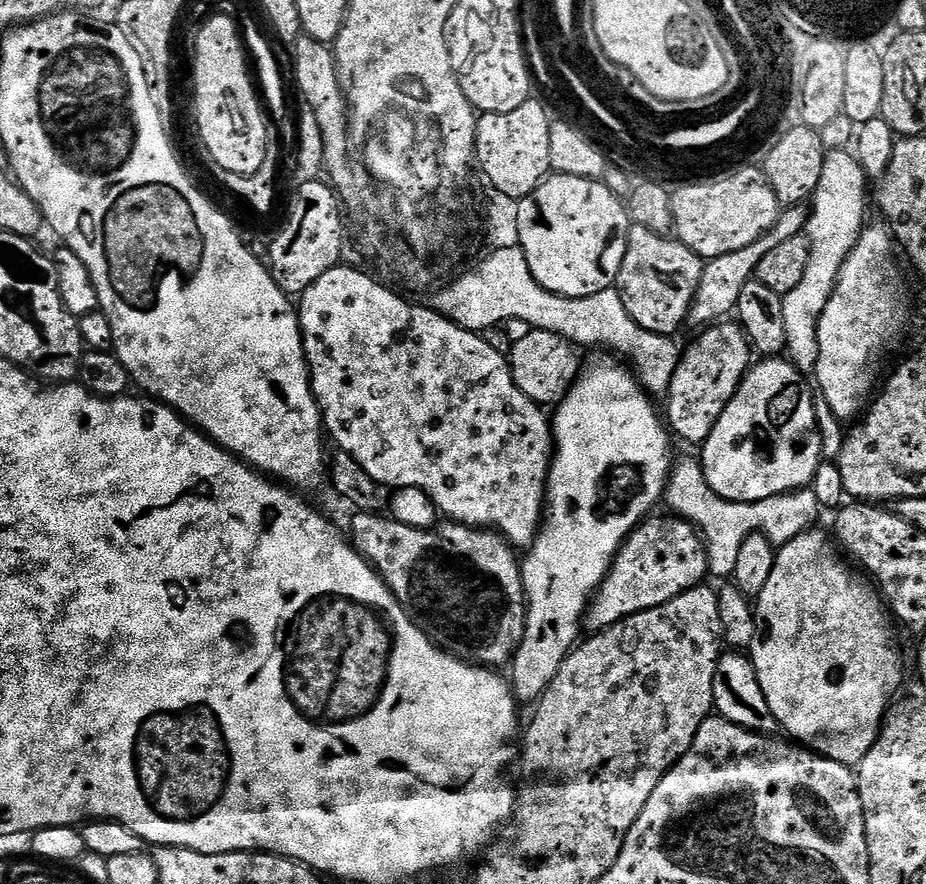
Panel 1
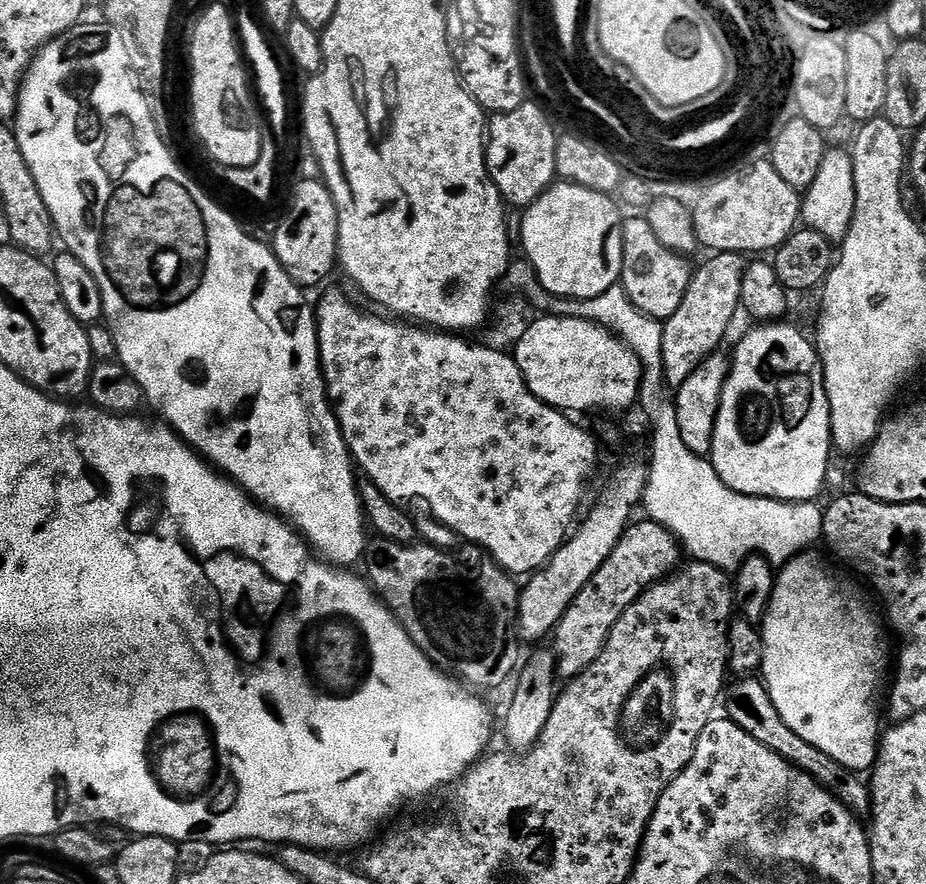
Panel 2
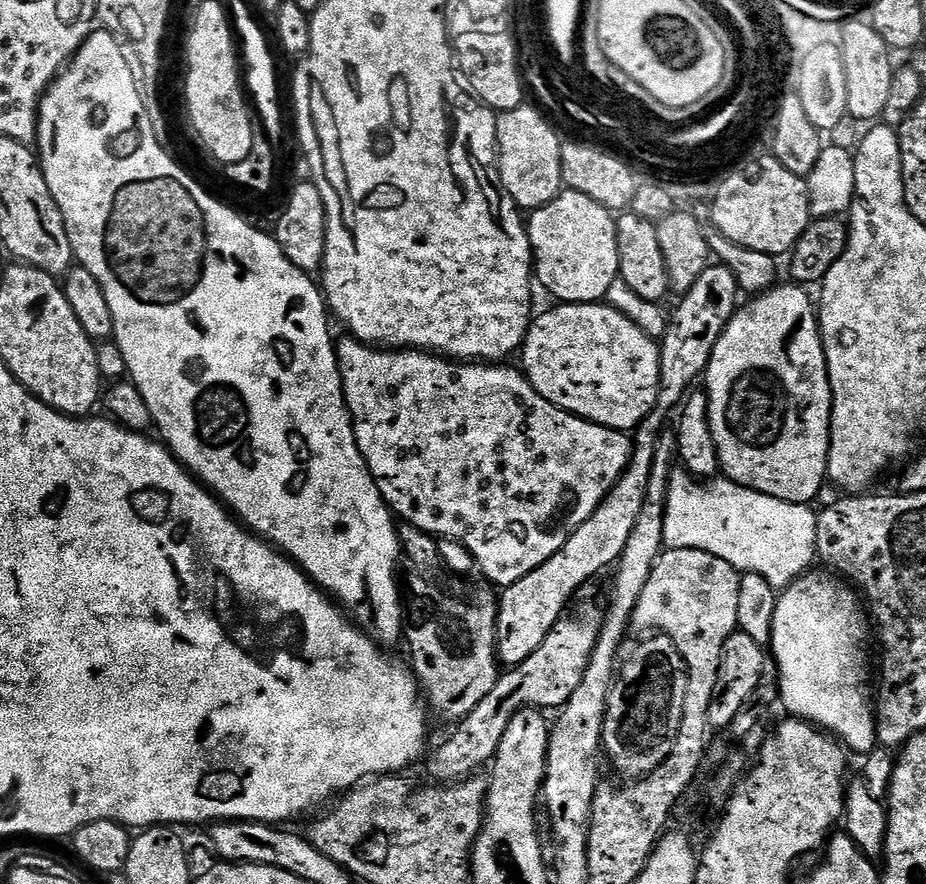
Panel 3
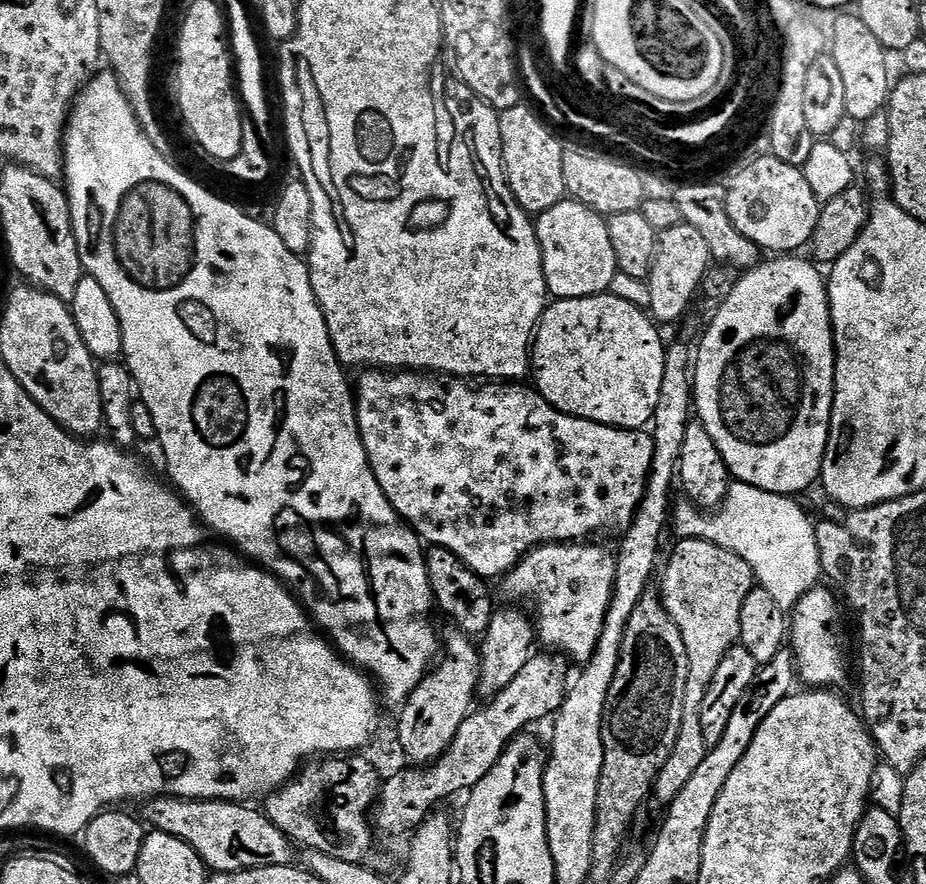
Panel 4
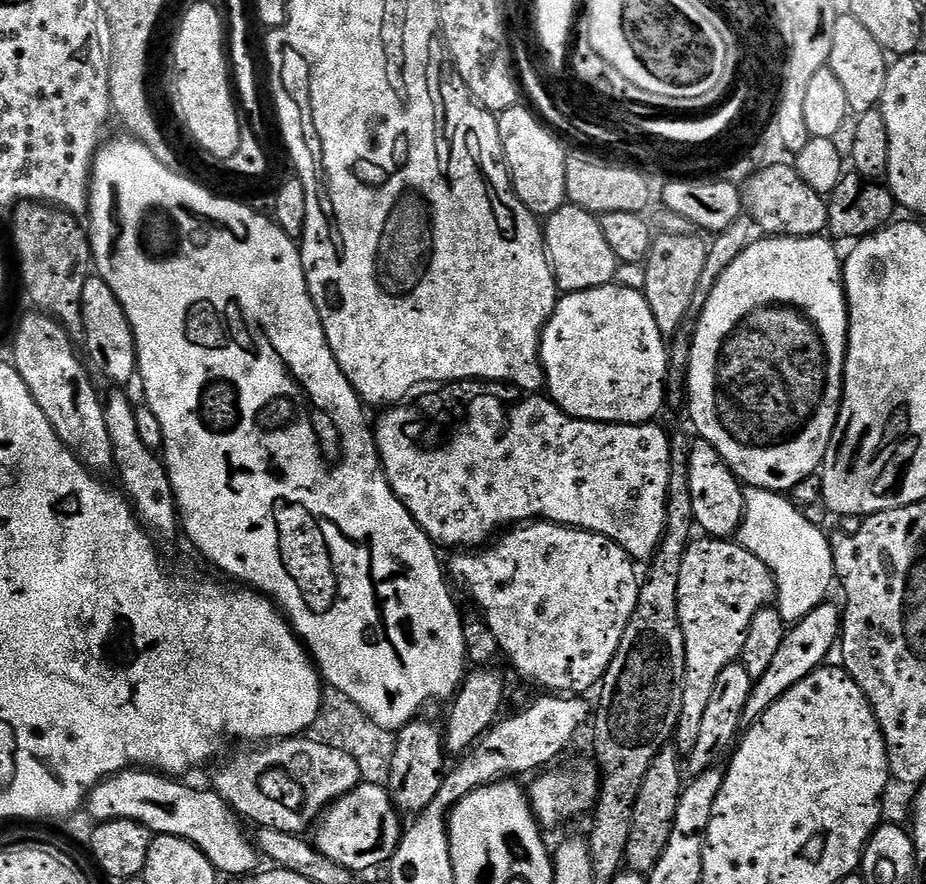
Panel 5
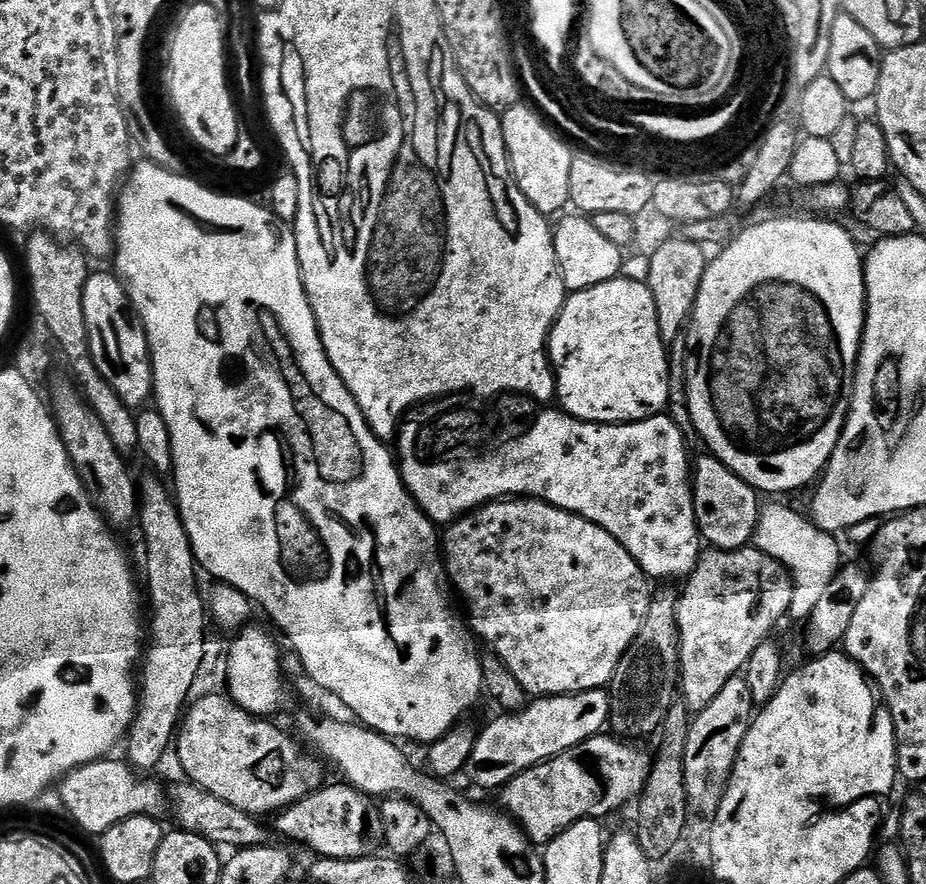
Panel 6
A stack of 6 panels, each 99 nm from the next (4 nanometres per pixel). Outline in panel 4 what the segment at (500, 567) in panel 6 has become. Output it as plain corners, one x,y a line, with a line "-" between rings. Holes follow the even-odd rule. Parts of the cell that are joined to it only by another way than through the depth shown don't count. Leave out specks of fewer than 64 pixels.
592,542
542,544
520,559
518,566
514,566
514,570
510,570
502,580
505,594
512,599
509,601
529,600
532,603
535,639
539,643
541,640
548,647
545,649
563,654
569,661
577,660
577,665
580,666
587,664
598,646
598,638
602,634
602,626
606,622
606,614
612,602
616,578
615,555
611,551
608,553
606,549
599,548
596,544
588,543

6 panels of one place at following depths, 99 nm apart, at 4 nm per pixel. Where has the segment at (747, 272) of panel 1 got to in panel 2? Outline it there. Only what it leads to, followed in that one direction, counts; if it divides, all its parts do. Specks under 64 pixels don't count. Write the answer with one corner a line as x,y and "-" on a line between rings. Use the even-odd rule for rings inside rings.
717,252
710,256
700,268
693,271
690,286
686,286
686,298
682,298
682,306
670,314
670,318
663,321
662,330
662,366
664,367
664,381
672,390
680,388
706,357
713,355
716,348
724,340
728,327
736,320
736,312
741,311
740,299
742,298
742,278
747,266
747,259
739,252

